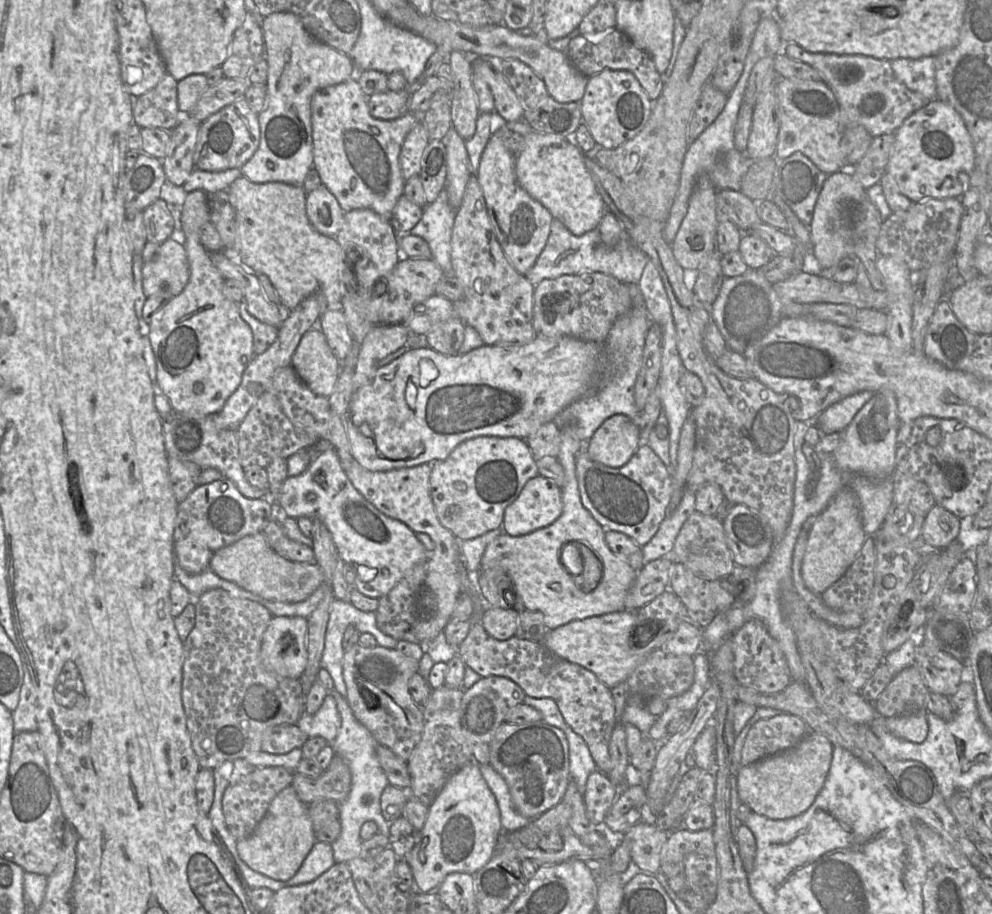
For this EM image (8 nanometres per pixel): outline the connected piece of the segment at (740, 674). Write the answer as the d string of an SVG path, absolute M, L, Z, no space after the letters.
M750 620L729 637L733 651L734 676L746 688L761 694L776 694L783 691L792 677L786 658L765 625L759 620Z

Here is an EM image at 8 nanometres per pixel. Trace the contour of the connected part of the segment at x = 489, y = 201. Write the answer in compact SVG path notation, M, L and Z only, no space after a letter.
M493 132L481 154L475 178L482 190L495 237L511 266L526 275L541 253L553 220L550 212L523 190L515 174L515 157Z

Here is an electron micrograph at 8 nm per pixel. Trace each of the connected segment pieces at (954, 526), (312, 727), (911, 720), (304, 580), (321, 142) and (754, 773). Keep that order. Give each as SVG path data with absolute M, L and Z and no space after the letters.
M935 504L924 518L921 537L927 544L944 549L957 540L959 531L959 517Z
M328 694L319 710L312 715L304 713L297 725L309 738L320 736L332 744L341 727L335 698Z
M927 710L886 718L886 726L894 736L914 743L923 742L928 733Z
M262 533L245 536L218 549L210 559L209 569L264 599L285 603L304 601L325 583L316 563L297 563L283 558L271 548Z
M354 79L314 93L311 99L313 167L321 184L334 195L344 212L370 209L390 219L405 184L399 165L401 147L421 115L406 113L394 120L379 120L370 115L367 98Z
M810 731L796 746L794 746L789 750L777 753L772 756L768 756L766 758L763 758L761 760L758 760L756 762L753 762L745 766L741 765L736 774L737 791L738 791L738 798L740 800L740 803L748 806L752 812L772 820L789 819L804 813L812 805L818 793L823 787L823 784L825 782L825 779L830 769L833 748L834 746L824 735L819 734L817 732Z

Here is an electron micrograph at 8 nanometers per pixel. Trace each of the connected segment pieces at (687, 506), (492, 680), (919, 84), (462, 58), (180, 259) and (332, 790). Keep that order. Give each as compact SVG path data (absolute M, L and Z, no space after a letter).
M685 488L678 507L667 514L651 540L641 547L644 564L670 557L679 531L688 517L696 511L695 493Z
M490 676L481 678L474 686L464 690L460 707L460 725L472 750L472 759L479 765L489 765L489 745L502 723L507 711L523 704L524 691L512 680Z
M934 56L897 58L891 60L890 65L896 78L909 90L922 94L927 100L937 99Z
M454 50L450 54L450 67L453 74L453 89L450 103L451 124L458 135L470 139L476 129L480 114L472 85L472 60L480 57L475 53Z
M173 235L160 244L151 260L143 263L143 292L147 299L162 297L168 302L183 291L189 277L186 249L178 236Z
M334 754L330 765L321 775L311 778L295 772L291 786L307 806L318 800L341 803L351 789L351 772L344 759Z

